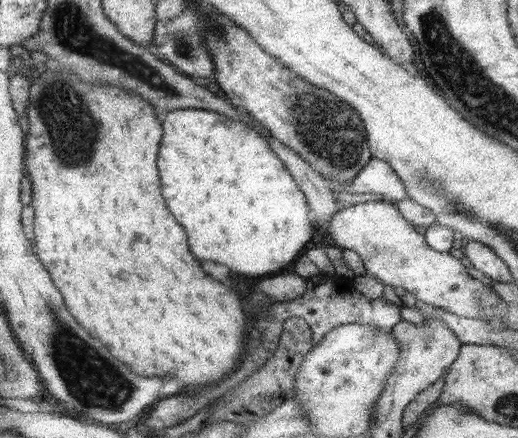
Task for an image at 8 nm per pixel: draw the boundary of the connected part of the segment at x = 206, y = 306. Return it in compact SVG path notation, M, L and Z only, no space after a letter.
M61 66L60 69L48 70L41 75L32 75L33 81L29 96L29 108L26 114L30 128L26 135L26 173L32 183L32 203L35 208L35 224L33 240L37 254L41 257L47 270L52 274L52 279L62 290L67 302L68 310L85 326L95 338L101 338L109 350L113 350L115 358L121 358L131 370L137 370L137 374L157 374L165 376L171 374L179 380L180 392L199 390L205 382L217 382L231 370L231 366L237 366L239 360L239 348L243 350L241 334L243 334L243 310L239 308L239 298L235 292L227 290L223 284L211 280L207 274L201 272L199 264L191 256L185 232L175 222L175 218L167 212L161 192L159 192L159 178L155 168L157 148L164 130L155 118L155 111L147 100L139 98L137 94L129 94L117 85L97 86L90 82L83 82L77 74Z

